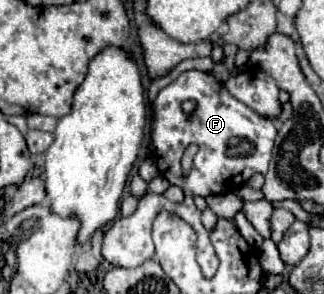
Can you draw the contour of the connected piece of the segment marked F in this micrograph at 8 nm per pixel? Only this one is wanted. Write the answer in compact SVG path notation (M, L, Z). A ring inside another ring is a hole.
M182 72L174 82L164 86L154 100L152 142L156 148L156 164L160 174L170 184L176 184L184 190L184 196L190 192L194 196L234 192L256 172L266 174L274 138L274 122L236 100L210 72ZM186 100L196 102L192 112L182 110L182 102ZM190 144L196 144L198 152L194 156L192 170L184 174L180 168L180 158Z

